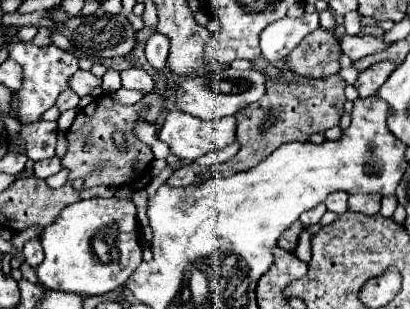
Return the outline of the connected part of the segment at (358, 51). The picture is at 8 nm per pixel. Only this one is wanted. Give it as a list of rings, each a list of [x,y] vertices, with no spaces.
[[[340,36],[340,48],[346,56],[350,56],[350,60],[360,60],[368,54],[380,52],[384,50],[388,44],[382,42],[382,38],[374,38],[374,36]]]

